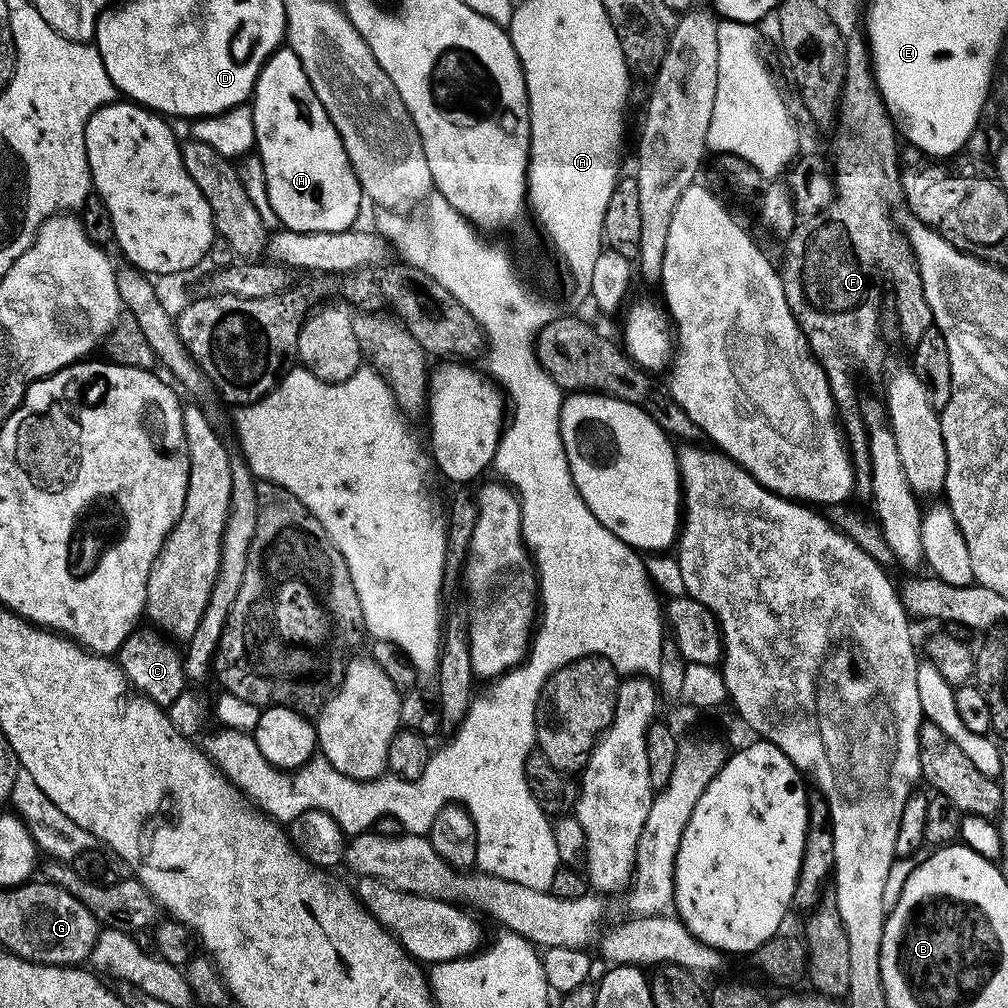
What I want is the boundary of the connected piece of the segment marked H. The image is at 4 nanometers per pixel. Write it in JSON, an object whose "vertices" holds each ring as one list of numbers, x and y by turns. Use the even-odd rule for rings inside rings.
{"vertices":[[281,46,269,56,250,97,255,151,264,173,270,206,283,227,299,232,346,231,360,216,360,183,346,158,338,130,306,78,298,55]]}

